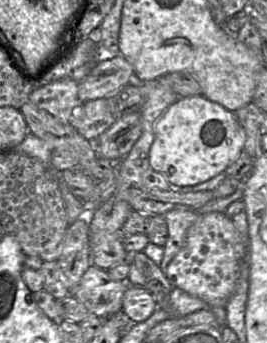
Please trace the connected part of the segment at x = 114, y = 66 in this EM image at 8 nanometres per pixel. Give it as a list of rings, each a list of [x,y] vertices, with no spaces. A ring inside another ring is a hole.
[[[122,55],[110,59],[103,59],[97,63],[88,76],[78,82],[78,97],[82,102],[106,98],[118,92],[127,85],[133,76],[133,67]]]

